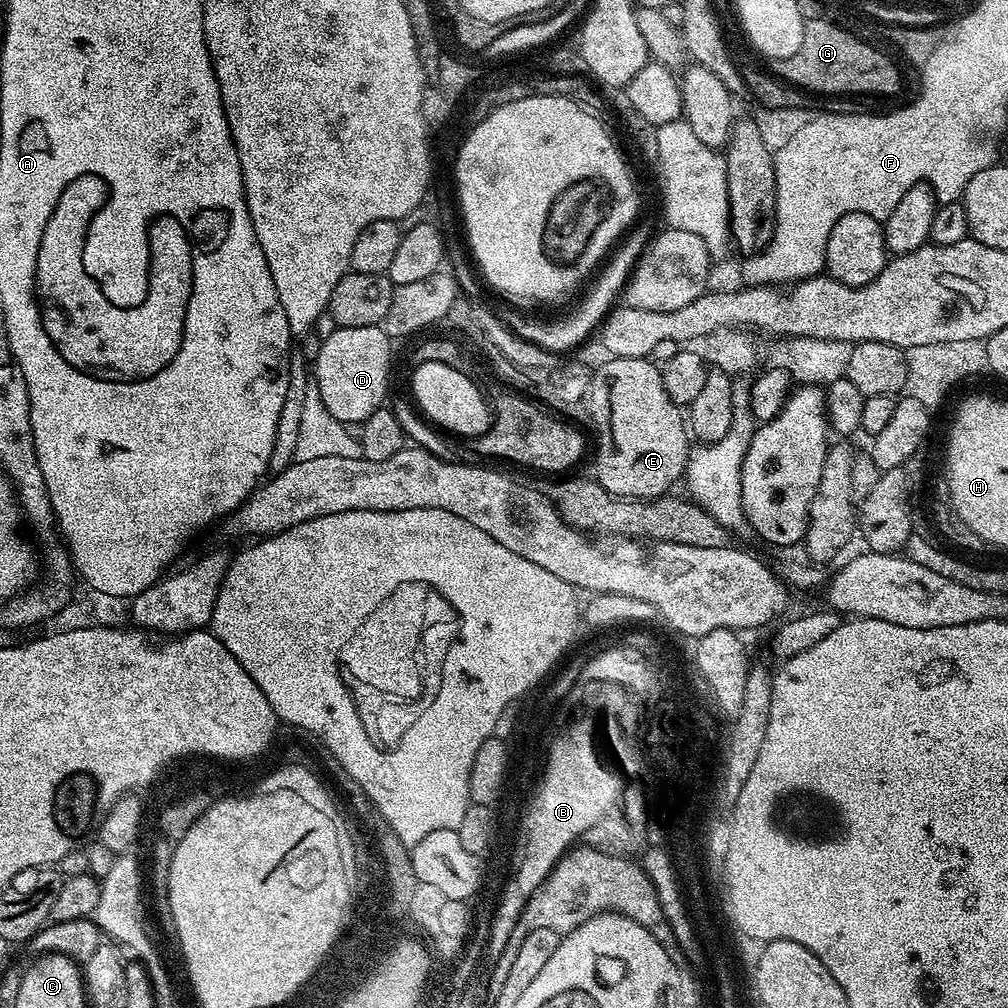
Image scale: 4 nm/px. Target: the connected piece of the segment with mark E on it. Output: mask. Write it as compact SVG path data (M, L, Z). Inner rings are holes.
M608 358L605 364L593 371L592 381L588 387L588 395L586 397L586 405L588 404L588 412L592 415L592 420L596 423L596 432L600 435L600 453L596 456L596 473L594 479L597 484L601 484L612 496L626 496L630 500L654 500L662 496L667 496L673 491L672 487L676 483L681 483L682 477L685 475L688 467L688 458L690 455L690 429L686 423L685 413L682 411L681 405L675 404L670 398L670 394L666 394L666 386L662 386L662 374L660 368L657 367L651 359L648 358Z

